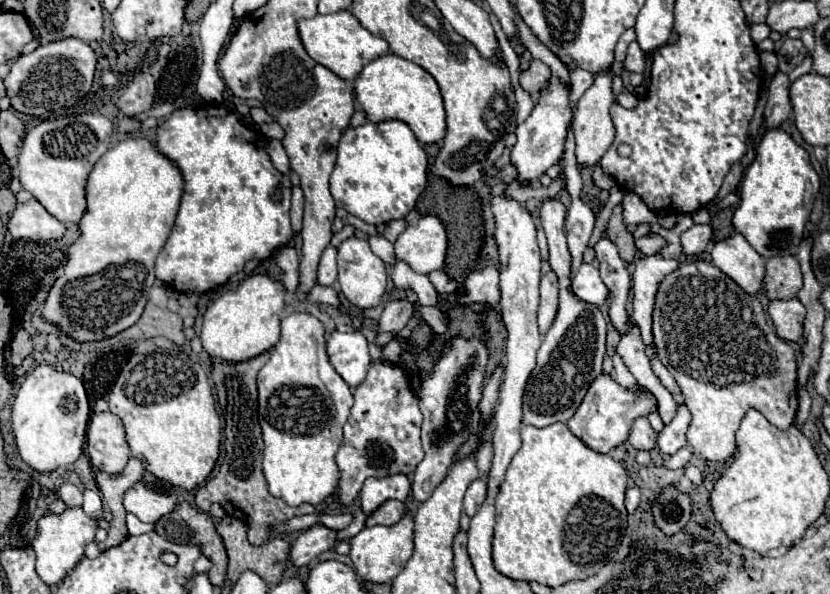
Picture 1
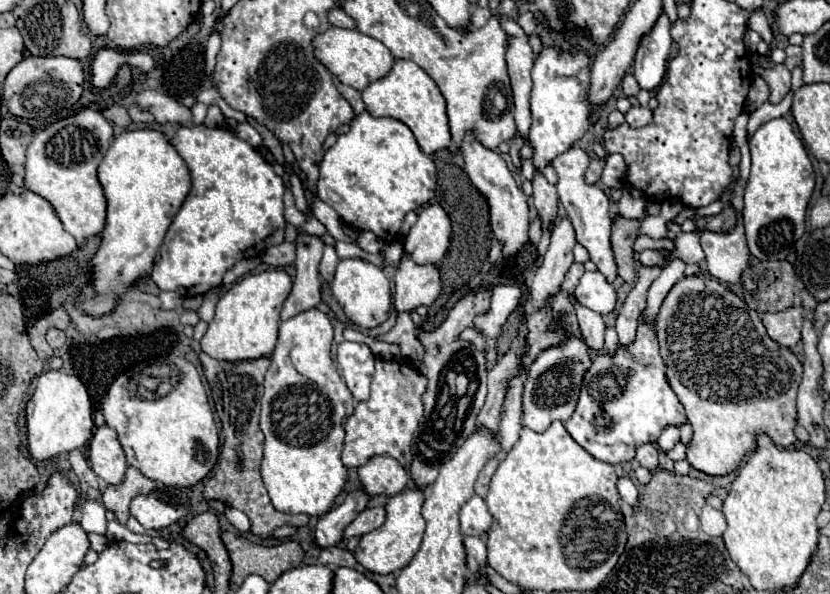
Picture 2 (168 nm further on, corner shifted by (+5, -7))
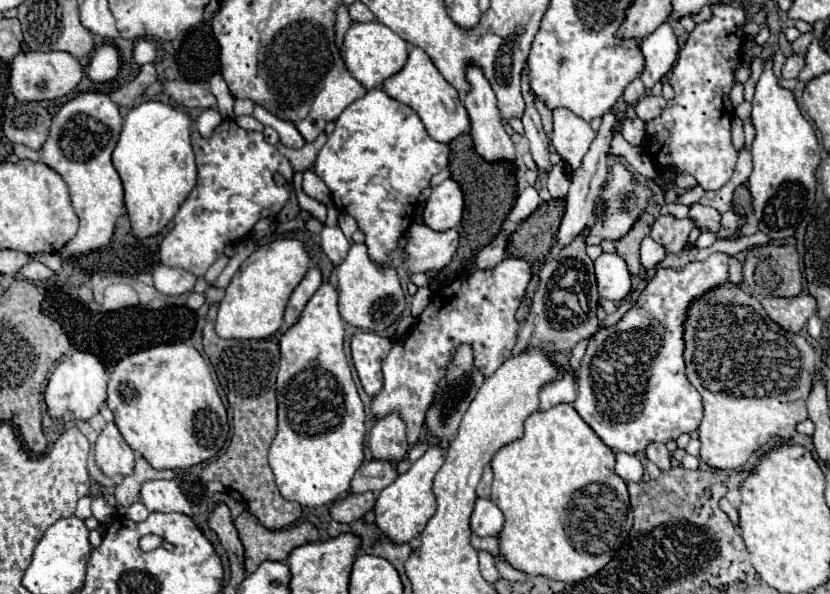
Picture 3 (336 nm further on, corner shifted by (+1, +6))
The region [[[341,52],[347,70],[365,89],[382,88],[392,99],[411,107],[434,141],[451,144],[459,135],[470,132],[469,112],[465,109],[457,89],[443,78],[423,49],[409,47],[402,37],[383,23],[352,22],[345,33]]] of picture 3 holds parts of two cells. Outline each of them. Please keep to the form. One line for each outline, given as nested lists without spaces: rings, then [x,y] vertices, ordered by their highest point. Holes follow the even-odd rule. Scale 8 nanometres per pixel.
[[[377,21],[352,22],[341,48],[347,70],[367,90],[383,88],[386,79],[399,73],[407,62],[409,50],[409,44],[402,37]]]
[[[410,47],[409,57],[403,69],[386,79],[382,89],[392,99],[397,99],[400,103],[411,107],[419,115],[427,134],[434,141],[451,144],[453,139],[471,130],[469,112],[465,109],[463,99],[460,98],[457,89],[443,78],[429,55],[419,47]]]

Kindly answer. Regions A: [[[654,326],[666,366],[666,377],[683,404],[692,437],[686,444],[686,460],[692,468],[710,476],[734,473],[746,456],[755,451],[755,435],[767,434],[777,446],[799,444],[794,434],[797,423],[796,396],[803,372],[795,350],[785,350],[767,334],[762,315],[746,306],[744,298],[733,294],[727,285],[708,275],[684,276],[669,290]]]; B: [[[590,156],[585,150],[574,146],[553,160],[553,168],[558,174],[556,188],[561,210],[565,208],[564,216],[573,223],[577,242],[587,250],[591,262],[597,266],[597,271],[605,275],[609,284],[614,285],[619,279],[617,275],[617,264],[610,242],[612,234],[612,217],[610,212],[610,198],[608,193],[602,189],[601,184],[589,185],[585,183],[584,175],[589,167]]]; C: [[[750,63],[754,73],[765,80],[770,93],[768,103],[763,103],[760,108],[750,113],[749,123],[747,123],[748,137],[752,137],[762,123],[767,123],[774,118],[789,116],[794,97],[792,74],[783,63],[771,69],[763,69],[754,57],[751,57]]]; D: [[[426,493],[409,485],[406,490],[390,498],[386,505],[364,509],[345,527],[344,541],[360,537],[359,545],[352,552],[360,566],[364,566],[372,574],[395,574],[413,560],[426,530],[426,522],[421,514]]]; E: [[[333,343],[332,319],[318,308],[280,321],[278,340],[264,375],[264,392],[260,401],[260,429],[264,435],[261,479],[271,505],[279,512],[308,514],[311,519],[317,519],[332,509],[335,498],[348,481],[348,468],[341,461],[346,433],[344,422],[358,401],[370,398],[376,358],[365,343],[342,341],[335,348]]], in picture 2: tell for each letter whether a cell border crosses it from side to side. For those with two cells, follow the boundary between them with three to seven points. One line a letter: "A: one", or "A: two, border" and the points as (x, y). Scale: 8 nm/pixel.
A: one
B: one
C: two, border (791, 88), (779, 103), (768, 103)
D: two, border (385, 505), (385, 518), (382, 524), (359, 536)
E: two, border (334, 348), (335, 366), (346, 388), (356, 402)

